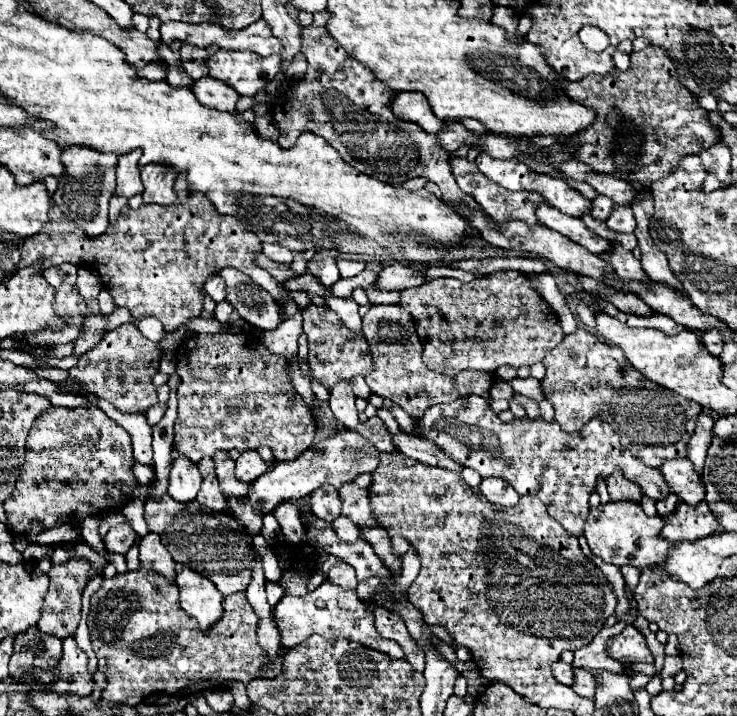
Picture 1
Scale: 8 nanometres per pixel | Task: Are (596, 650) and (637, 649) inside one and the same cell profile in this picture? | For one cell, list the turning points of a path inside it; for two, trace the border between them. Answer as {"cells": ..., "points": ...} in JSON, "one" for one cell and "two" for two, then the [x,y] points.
{"cells":"two","points":[[625,666],[618,660],[611,658],[606,653],[606,647],[608,641],[613,636],[621,633],[627,626],[633,625]]}

